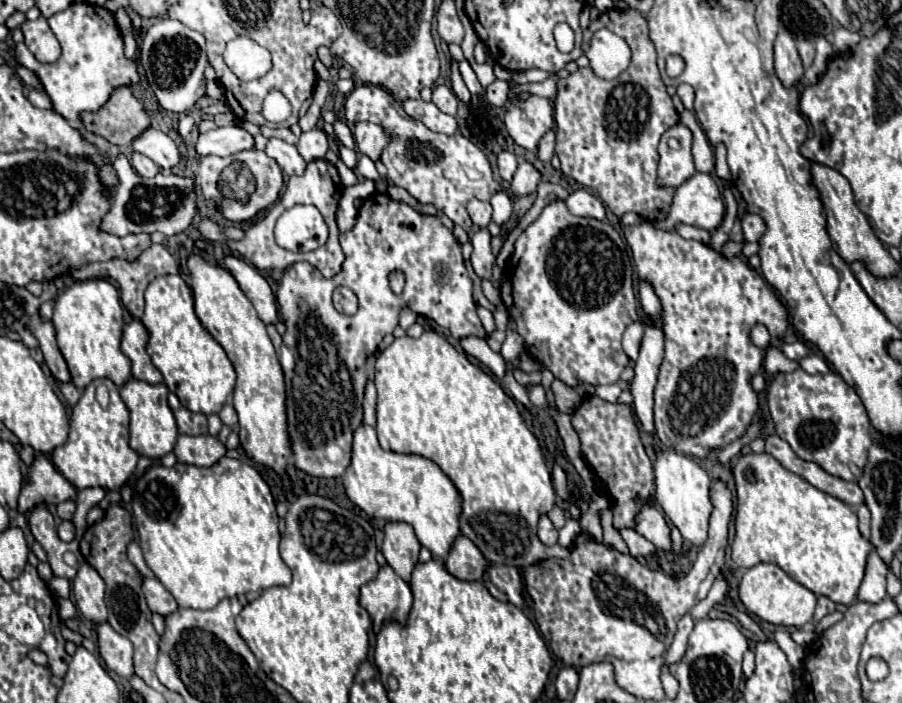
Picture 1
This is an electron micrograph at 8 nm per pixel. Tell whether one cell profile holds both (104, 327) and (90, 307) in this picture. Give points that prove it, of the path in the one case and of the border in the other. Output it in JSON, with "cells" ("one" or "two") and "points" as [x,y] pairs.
{"cells":"one","points":[[96,319]]}

